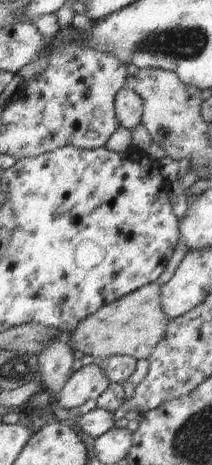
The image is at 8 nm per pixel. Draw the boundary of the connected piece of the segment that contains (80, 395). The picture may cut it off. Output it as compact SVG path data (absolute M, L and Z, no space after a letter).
M100 364L83 365L72 374L68 383L54 399L67 410L77 408L87 400L97 400L107 390L109 383L110 380L102 371Z

